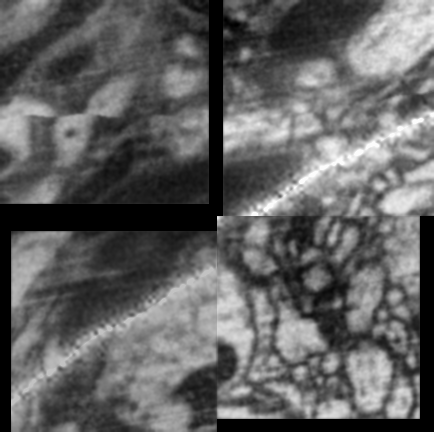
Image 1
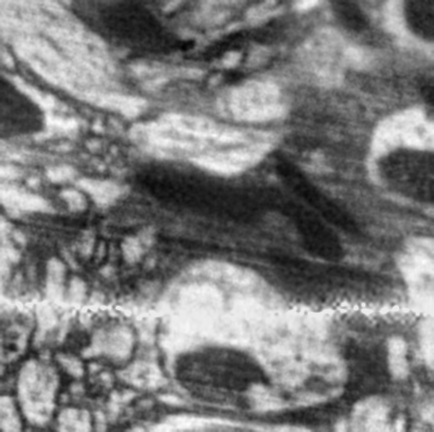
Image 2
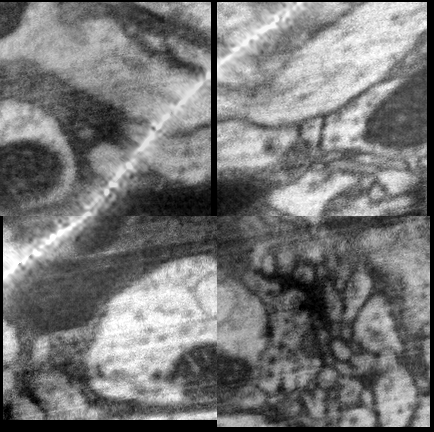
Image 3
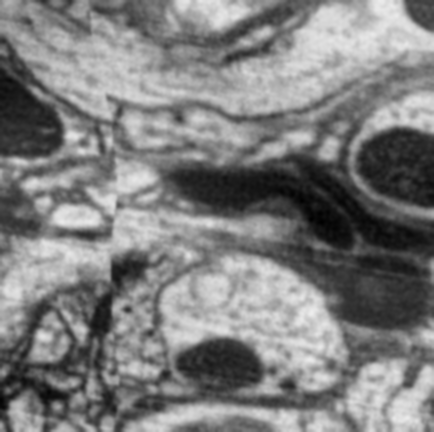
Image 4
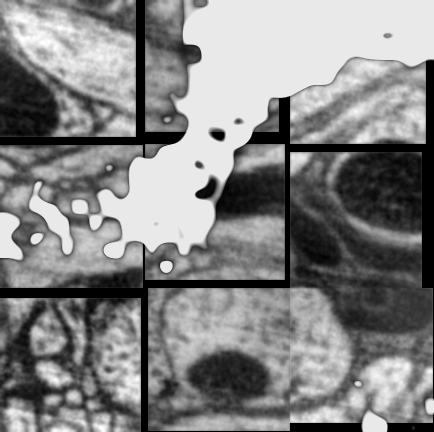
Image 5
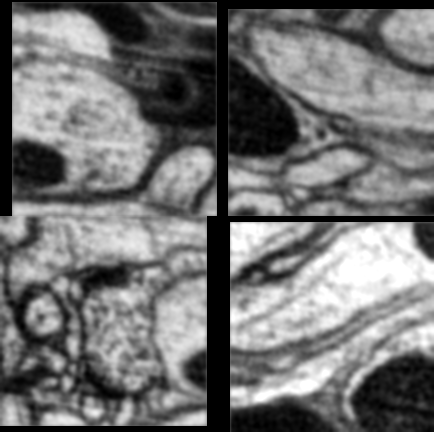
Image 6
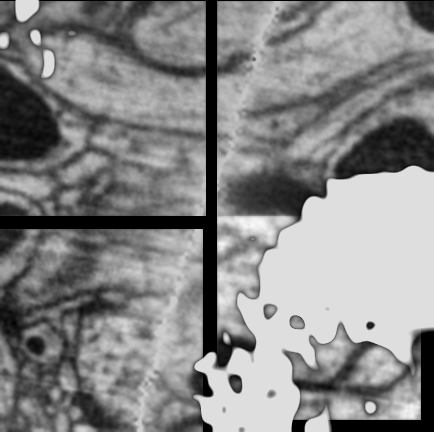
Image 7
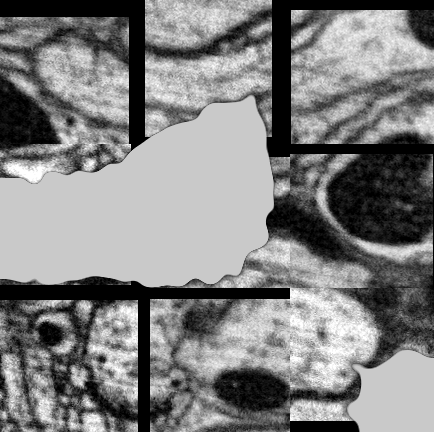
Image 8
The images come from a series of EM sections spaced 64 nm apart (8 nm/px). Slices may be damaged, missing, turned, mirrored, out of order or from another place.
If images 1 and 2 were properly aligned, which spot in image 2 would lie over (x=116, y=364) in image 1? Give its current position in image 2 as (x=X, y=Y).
(x=317, y=343)

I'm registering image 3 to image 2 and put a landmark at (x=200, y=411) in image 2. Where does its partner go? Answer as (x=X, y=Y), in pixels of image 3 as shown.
(x=231, y=411)

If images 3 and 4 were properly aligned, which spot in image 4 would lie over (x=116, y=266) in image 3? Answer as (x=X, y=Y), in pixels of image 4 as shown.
(x=312, y=260)

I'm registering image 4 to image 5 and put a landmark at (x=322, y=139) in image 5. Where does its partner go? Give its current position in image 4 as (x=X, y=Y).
(x=330, y=123)

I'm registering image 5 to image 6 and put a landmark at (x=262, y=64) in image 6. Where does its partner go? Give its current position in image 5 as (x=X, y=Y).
(x=25, y=48)

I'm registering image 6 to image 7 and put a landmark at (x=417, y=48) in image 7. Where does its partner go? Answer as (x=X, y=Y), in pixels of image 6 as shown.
(x=427, y=278)

